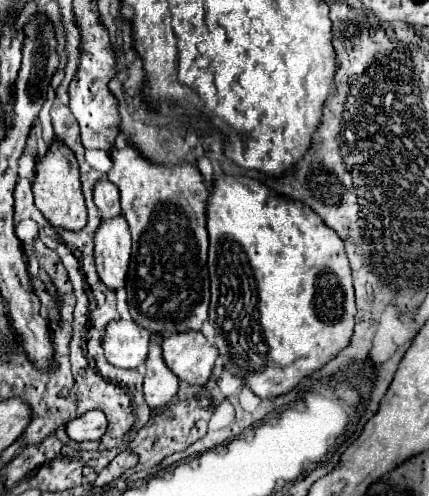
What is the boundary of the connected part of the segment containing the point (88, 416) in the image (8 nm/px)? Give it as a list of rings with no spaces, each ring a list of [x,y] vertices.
[[[90,410],[84,416],[78,416],[66,424],[66,432],[72,440],[100,440],[106,432],[106,416],[100,410]]]

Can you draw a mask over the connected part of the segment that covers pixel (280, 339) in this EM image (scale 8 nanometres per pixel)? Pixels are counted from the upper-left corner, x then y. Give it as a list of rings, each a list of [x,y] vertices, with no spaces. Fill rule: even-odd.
[[[216,176],[212,186],[210,186],[210,194],[206,200],[206,230],[210,236],[210,250],[208,250],[208,274],[210,274],[210,292],[212,292],[212,300],[210,300],[210,324],[216,330],[216,348],[220,352],[218,362],[228,368],[234,370],[248,388],[254,390],[256,396],[260,398],[276,398],[282,392],[292,390],[306,374],[322,368],[322,364],[326,364],[328,360],[332,360],[342,348],[348,346],[350,338],[352,338],[352,330],[354,330],[354,316],[356,316],[356,308],[354,308],[354,288],[352,288],[352,276],[350,276],[350,264],[348,264],[348,256],[344,252],[344,242],[340,240],[340,236],[328,228],[324,222],[320,222],[318,216],[314,216],[314,212],[310,212],[310,208],[302,202],[296,202],[292,198],[284,198],[280,194],[276,194],[274,190],[270,190],[268,186],[264,186],[258,180],[252,180],[248,176]]]

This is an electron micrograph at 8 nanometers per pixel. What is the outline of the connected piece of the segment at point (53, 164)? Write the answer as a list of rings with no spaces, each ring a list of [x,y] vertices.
[[[54,140],[48,146],[48,152],[38,160],[36,174],[32,180],[34,204],[46,216],[46,220],[54,226],[68,228],[68,230],[82,230],[86,224],[86,204],[80,188],[80,174],[78,174],[78,160],[72,150],[66,148],[64,142]]]

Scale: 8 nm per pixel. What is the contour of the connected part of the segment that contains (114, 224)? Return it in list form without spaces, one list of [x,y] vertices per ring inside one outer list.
[[[122,216],[100,224],[94,258],[100,280],[112,290],[122,288],[130,264],[130,230]]]

